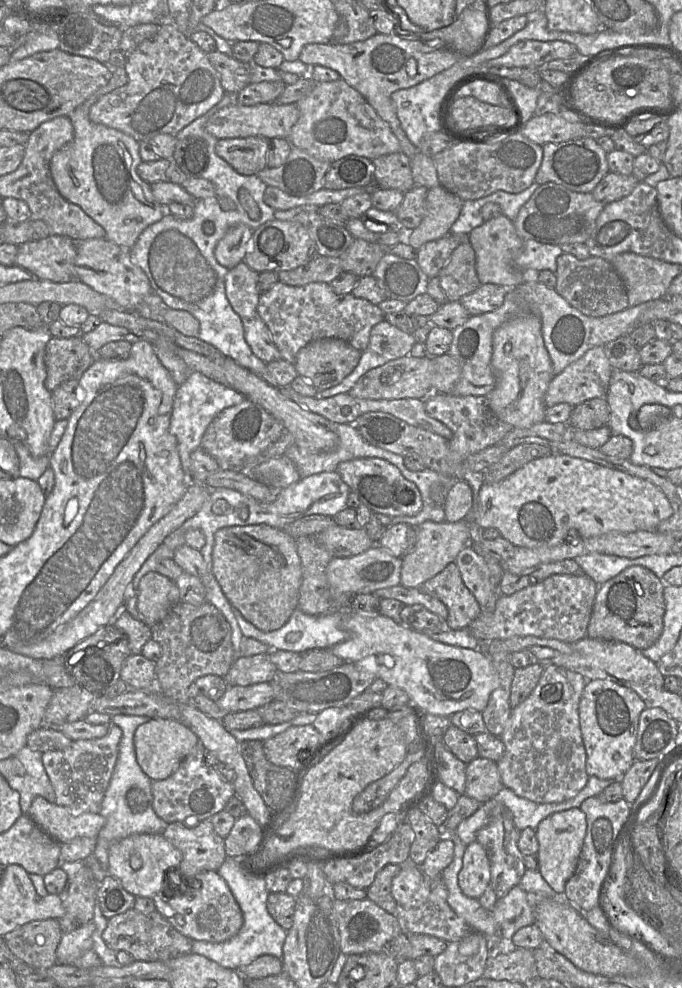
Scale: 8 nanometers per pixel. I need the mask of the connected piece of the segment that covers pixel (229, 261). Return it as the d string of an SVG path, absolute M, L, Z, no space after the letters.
M246 225L230 228L215 247L214 256L217 262L227 269L242 262L249 249L252 232Z

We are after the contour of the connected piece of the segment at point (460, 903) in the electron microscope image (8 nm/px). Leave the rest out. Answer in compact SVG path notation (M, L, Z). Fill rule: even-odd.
M447 831L444 838L448 838L454 843L453 860L441 874L448 892L447 902L457 916L462 918L472 931L478 931L485 936L487 940L488 956L496 956L501 953L504 947L509 947L513 935L520 928L535 923L533 897L517 885L503 898L497 899L491 910L483 908L479 903L479 899L465 896L458 885L458 873L462 868L463 854L466 845L461 841L456 831Z

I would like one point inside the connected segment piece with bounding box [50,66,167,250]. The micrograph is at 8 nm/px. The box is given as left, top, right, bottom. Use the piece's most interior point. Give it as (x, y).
(97, 171)

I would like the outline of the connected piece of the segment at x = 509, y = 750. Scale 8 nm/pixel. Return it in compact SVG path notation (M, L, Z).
M552 663L543 666L538 684L521 704L511 709L504 731L497 736L505 750L496 762L505 787L539 804L574 798L589 778L579 720L579 703L587 680Z

